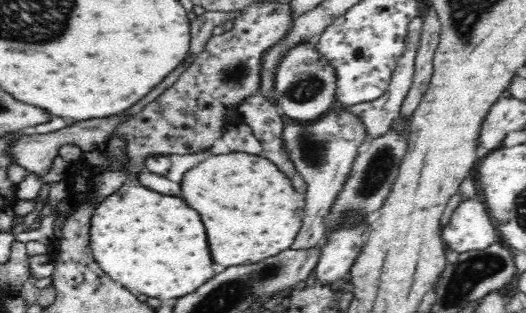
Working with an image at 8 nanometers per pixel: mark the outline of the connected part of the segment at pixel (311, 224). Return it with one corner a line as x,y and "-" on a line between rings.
336,104
318,120
285,124
282,138
284,149
306,183
302,226
289,248
304,250
319,247
327,233
326,217
350,175
354,159
367,142
365,126
357,116
347,112
343,105

